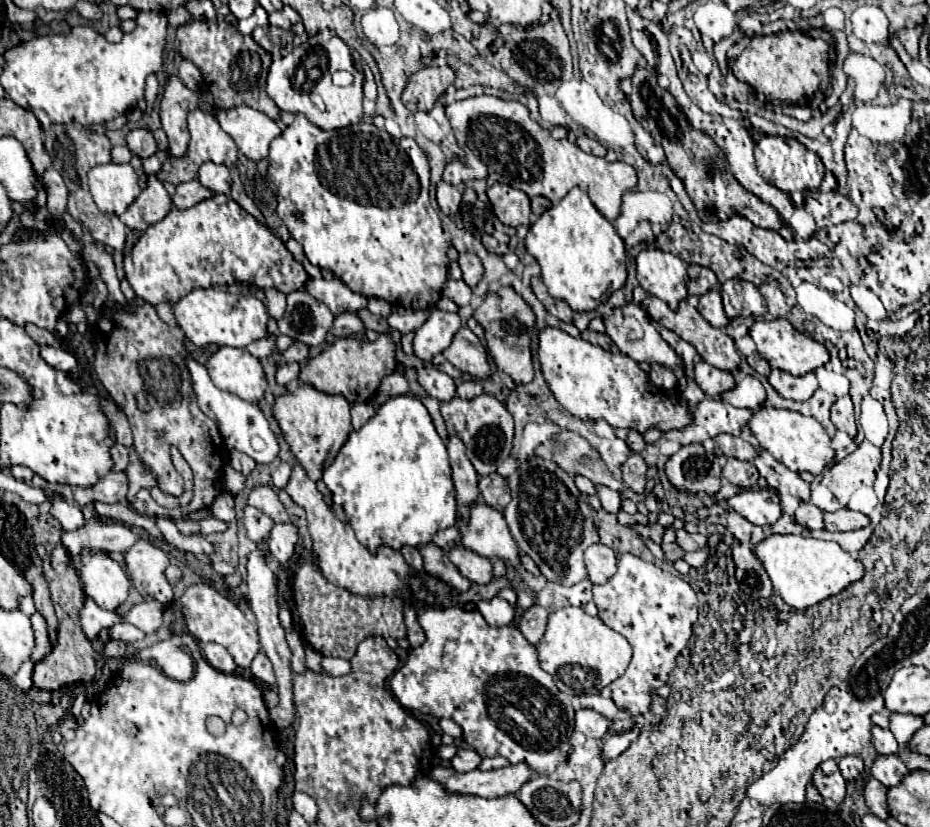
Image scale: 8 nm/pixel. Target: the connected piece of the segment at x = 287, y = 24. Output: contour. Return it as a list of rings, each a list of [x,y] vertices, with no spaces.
[[[284,5],[281,10],[275,10],[269,14],[270,25],[287,30],[300,21],[300,15],[288,5]]]

